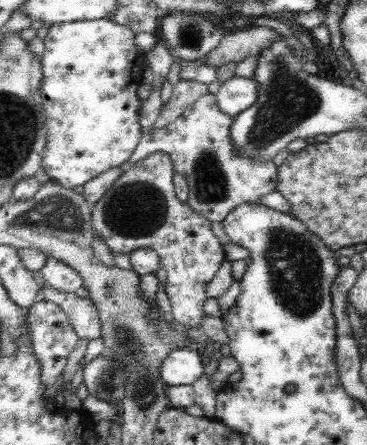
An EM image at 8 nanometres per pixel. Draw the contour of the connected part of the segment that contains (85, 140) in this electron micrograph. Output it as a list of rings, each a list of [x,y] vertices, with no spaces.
[[[108,18],[90,19],[88,21],[73,21],[72,23],[55,23],[50,26],[46,37],[43,40],[44,52],[40,57],[42,79],[40,79],[40,95],[43,108],[45,109],[46,123],[48,128],[47,142],[43,151],[41,168],[48,175],[50,180],[54,180],[61,187],[72,190],[74,187],[84,187],[93,177],[108,171],[109,169],[120,168],[123,163],[130,159],[134,153],[144,131],[139,122],[139,111],[141,100],[138,98],[138,87],[142,83],[143,61],[140,51],[135,45],[136,34],[130,28],[114,24]]]

